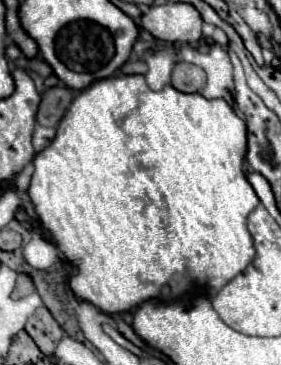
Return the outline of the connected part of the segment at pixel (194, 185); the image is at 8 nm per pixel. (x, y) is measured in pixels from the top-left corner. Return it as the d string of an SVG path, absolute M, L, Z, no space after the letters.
M112 76L106 80L98 80L92 86L84 88L68 106L64 118L60 120L56 138L50 146L36 154L34 158L34 174L28 188L30 202L40 218L40 228L52 232L54 244L64 252L70 266L78 270L78 274L70 276L68 286L80 300L92 302L104 314L128 312L136 308L140 302L148 298L158 300L178 300L194 290L194 282L206 282L210 286L210 296L216 294L230 278L242 272L250 258L254 258L254 244L246 230L248 214L258 206L258 196L254 194L250 182L246 180L242 162L246 156L246 124L238 118L238 114L224 100L206 100L200 94L182 94L172 86L164 86L160 92L152 92L144 80L144 76Z

